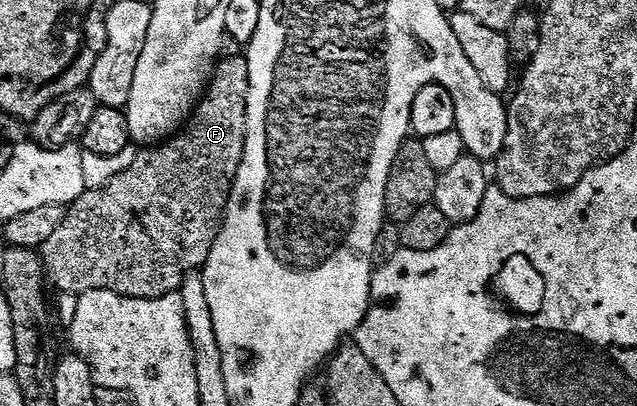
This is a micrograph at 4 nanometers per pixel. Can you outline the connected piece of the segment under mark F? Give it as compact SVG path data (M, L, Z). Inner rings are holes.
M247 55L224 56L217 63L192 119L179 134L163 144L137 151L130 170L122 170L106 186L87 189L70 205L62 226L50 234L42 249L47 279L53 289L57 288L57 293L110 290L135 300L157 300L177 295L184 279L203 269L220 233L232 183L242 166L249 94Z

